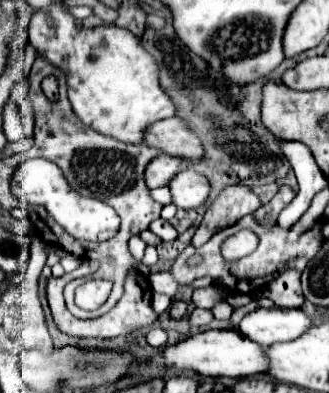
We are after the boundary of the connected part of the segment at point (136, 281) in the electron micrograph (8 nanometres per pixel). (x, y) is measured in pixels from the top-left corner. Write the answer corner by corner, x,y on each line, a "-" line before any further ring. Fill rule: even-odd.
85,260
85,262
81,264
81,268
77,268
75,272
63,274
61,278
51,276
51,278
47,280
47,286
45,286
45,288
47,288
47,300
49,300
49,308
51,308
53,322
55,322
55,326
57,326
59,332
69,334
69,336
75,336
75,338
101,338
101,340
111,340
111,338
123,336
123,334
127,334
127,332
131,332
131,330
135,330
135,328
147,328
147,326
151,326
151,324
159,318
151,306
152,288
148,278
135,271
130,271
129,274
127,274
125,294
123,294
121,300
113,306
111,312
107,312
107,314
103,314
103,316
99,316
99,318
95,318
95,320
79,320
79,318
75,318
75,316
67,310
67,306
65,306
63,288
65,288
65,284
67,284
69,280
79,278
79,276
85,276
85,274
89,274
89,272
95,272
95,270
97,270
97,262

